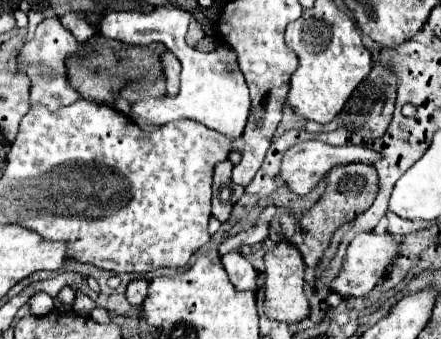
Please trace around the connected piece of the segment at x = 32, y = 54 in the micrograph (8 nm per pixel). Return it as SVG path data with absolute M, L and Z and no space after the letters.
M57 16L53 18L45 18L39 26L37 32L33 36L31 42L27 42L21 52L19 52L19 68L21 72L25 72L31 80L31 106L45 106L49 110L57 110L61 106L67 106L71 102L77 102L81 98L81 94L69 86L67 82L67 68L65 68L65 60L69 56L81 56L81 42L75 42L75 36L61 24L61 20Z

